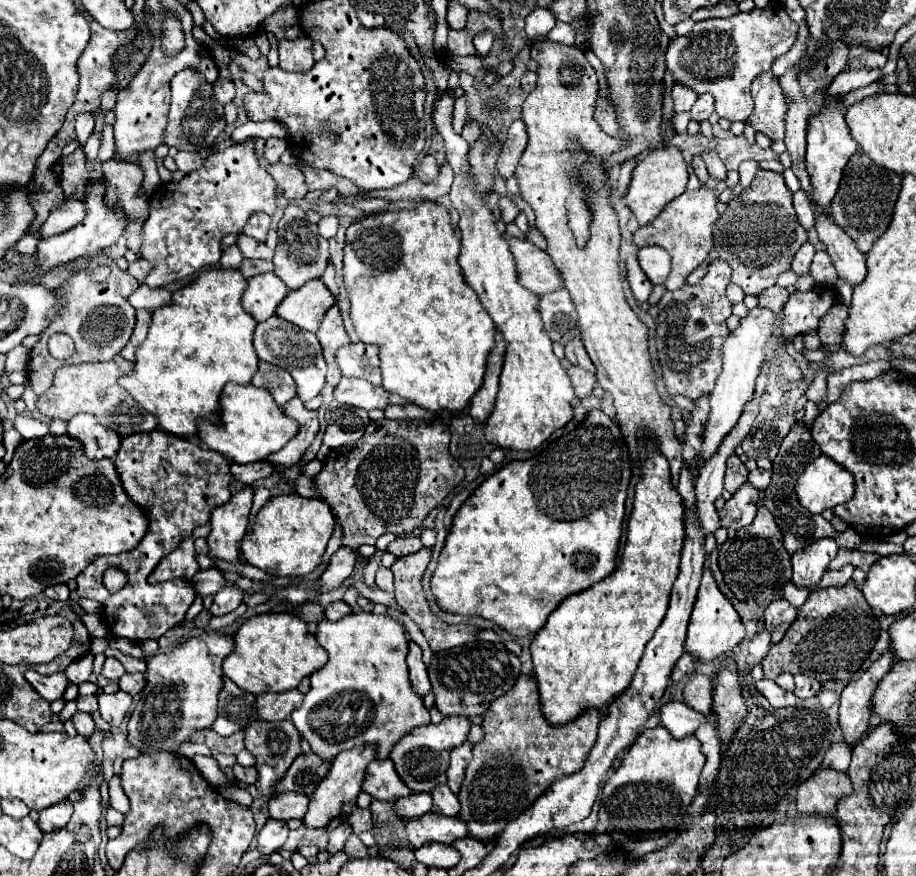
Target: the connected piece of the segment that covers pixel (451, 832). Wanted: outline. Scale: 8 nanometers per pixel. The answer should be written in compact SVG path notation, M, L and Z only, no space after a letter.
M426 813L424 817L416 817L404 823L404 831L408 837L408 845L412 849L418 849L420 845L440 841L440 843L452 843L456 839L468 837L464 821L458 817L444 817L438 813Z

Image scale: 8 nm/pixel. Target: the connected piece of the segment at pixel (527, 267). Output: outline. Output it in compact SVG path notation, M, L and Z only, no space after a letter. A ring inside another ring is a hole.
M506 235L506 239L518 265L520 283L526 289L538 295L548 295L564 287L564 279L558 273L558 267L542 249L532 245L528 239L514 239L510 235Z

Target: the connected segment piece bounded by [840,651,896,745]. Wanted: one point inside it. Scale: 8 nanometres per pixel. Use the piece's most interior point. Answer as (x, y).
(856, 702)

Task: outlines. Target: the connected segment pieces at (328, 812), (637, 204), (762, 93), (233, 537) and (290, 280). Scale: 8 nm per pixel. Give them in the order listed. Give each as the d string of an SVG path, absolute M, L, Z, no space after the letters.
M348 749L344 753L338 753L336 759L330 763L328 775L316 785L314 793L310 795L310 805L308 813L302 819L302 825L306 829L322 829L326 827L332 819L336 819L342 813L342 807L352 801L356 801L358 793L362 791L362 781L364 781L364 769L372 761L372 749Z
M666 145L664 149L652 149L646 157L638 161L638 165L632 171L632 181L624 199L630 211L636 215L640 227L646 227L660 215L660 211L672 199L676 199L686 191L686 183L688 183L688 169L682 153L676 147Z
M766 71L752 83L754 111L748 117L748 123L772 141L784 137L784 95L778 85L778 79Z
M246 487L238 491L236 495L232 495L228 505L222 505L212 513L212 519L210 519L212 531L206 539L208 539L208 549L210 549L208 557L214 563L216 561L236 563L240 541L248 525L252 497L254 497L254 491Z
M296 203L286 205L284 215L278 221L278 245L276 245L274 259L272 259L274 273L290 289L298 289L306 281L316 279L316 277L320 277L324 273L324 269L328 265L328 257L330 257L328 241L320 235L318 227L306 219L306 211Z

